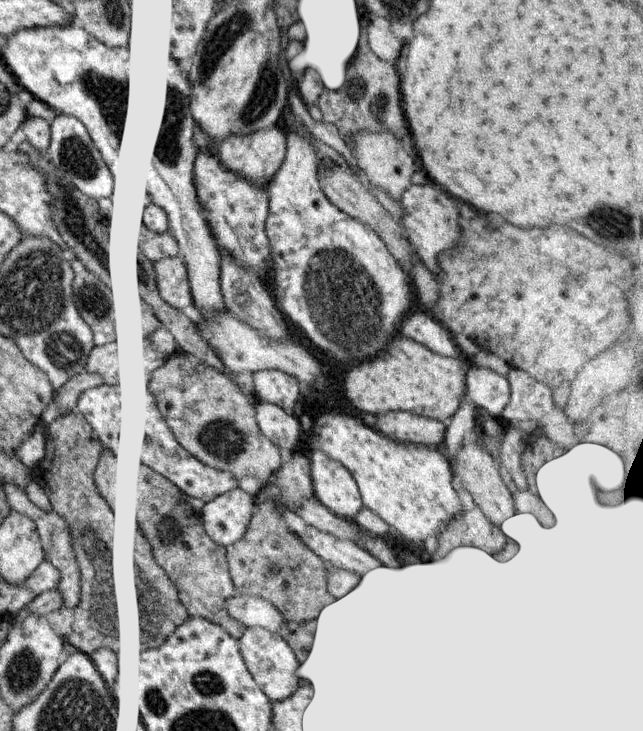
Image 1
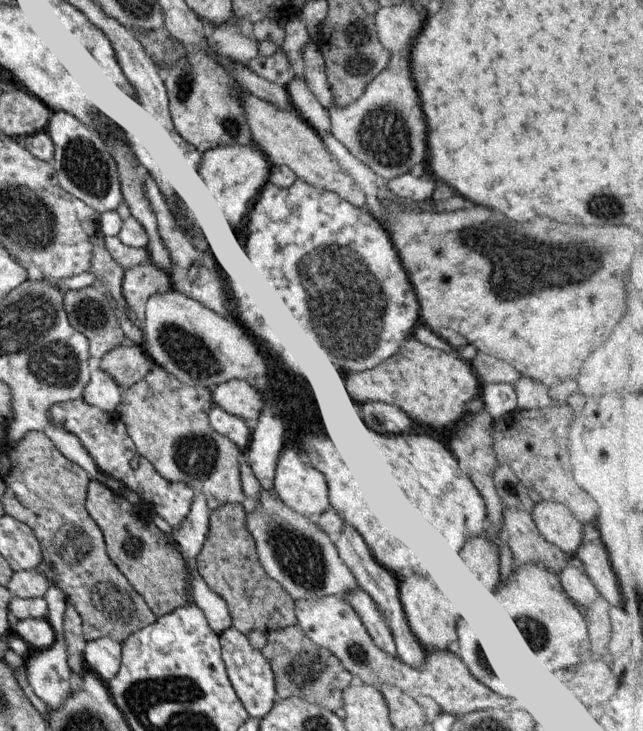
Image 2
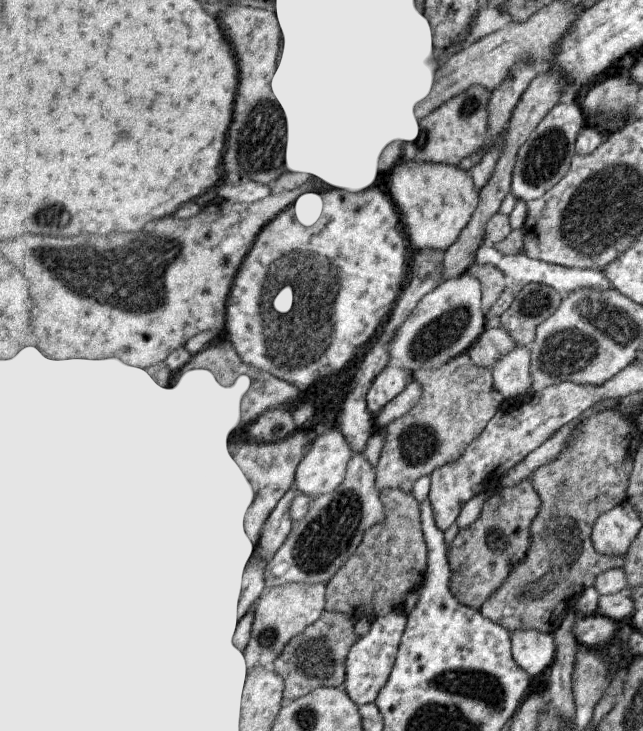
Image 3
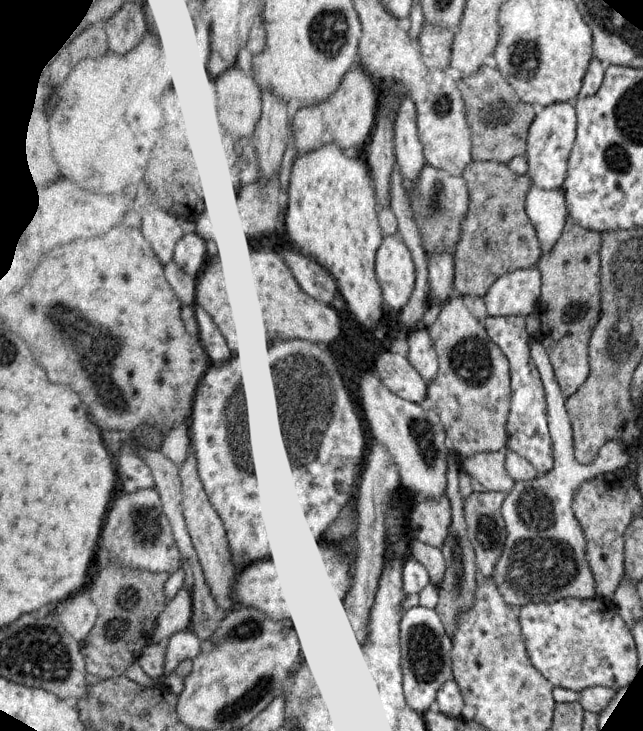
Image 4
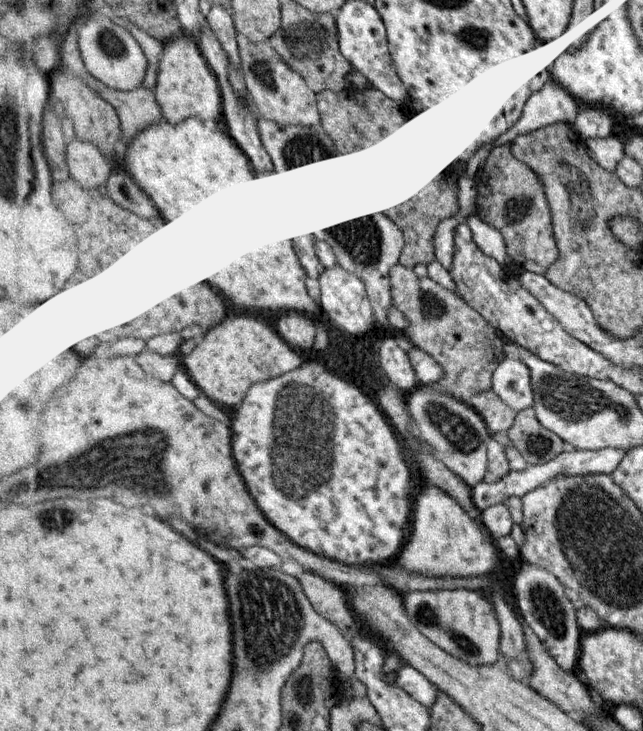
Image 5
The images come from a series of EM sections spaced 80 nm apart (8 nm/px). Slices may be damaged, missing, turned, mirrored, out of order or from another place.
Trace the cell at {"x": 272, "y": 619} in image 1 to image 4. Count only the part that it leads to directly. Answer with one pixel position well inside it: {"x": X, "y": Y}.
{"x": 547, "y": 208}

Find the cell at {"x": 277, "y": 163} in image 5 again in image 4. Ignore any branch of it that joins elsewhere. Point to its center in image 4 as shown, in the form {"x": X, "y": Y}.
{"x": 439, "y": 199}

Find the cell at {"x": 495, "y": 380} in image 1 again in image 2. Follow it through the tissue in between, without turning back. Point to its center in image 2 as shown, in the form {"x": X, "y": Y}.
{"x": 499, "y": 400}

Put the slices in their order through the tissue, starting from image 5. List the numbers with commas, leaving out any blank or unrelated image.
5, 3, 2, 4, 1

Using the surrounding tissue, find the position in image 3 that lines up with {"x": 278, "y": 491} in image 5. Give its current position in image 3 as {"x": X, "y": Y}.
{"x": 271, "y": 256}

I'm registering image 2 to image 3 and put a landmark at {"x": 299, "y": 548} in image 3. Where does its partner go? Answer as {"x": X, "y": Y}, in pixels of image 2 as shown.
{"x": 326, "y": 561}

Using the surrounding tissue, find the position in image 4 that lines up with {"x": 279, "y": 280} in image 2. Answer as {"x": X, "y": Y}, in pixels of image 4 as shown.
{"x": 337, "y": 455}

